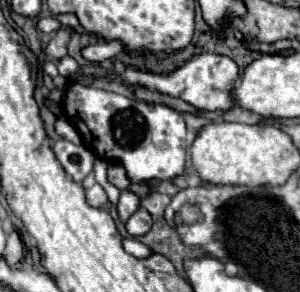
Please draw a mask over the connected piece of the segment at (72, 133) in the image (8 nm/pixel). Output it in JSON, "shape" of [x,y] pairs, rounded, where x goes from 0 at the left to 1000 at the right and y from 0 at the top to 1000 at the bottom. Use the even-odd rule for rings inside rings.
{"shape":[[[190,404],[190,411],[183,411],[183,452],[190,452],[203,473],[217,473],[217,479],[230,479],[230,486],[243,486],[243,493],[270,493],[270,473],[263,473],[257,445],[250,445],[243,425],[230,425],[230,411],[217,411],[217,404]]]}

